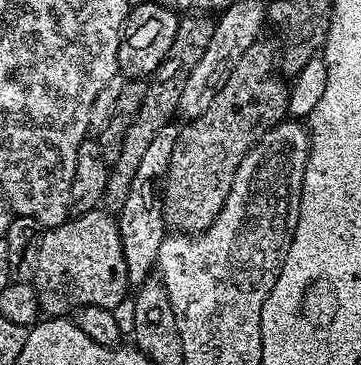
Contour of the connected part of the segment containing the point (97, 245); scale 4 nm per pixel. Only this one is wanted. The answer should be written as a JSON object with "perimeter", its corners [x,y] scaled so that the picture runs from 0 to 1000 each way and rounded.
{"perimeter":[[[296,575],[224,581],[180,603],[161,622],[130,627],[111,652],[105,729],[83,775],[105,805],[114,858],[144,871],[186,868],[202,849],[227,838],[330,847],[343,808],[346,822],[357,808],[360,781],[349,762],[349,707],[338,707],[338,652],[324,595]]]}

